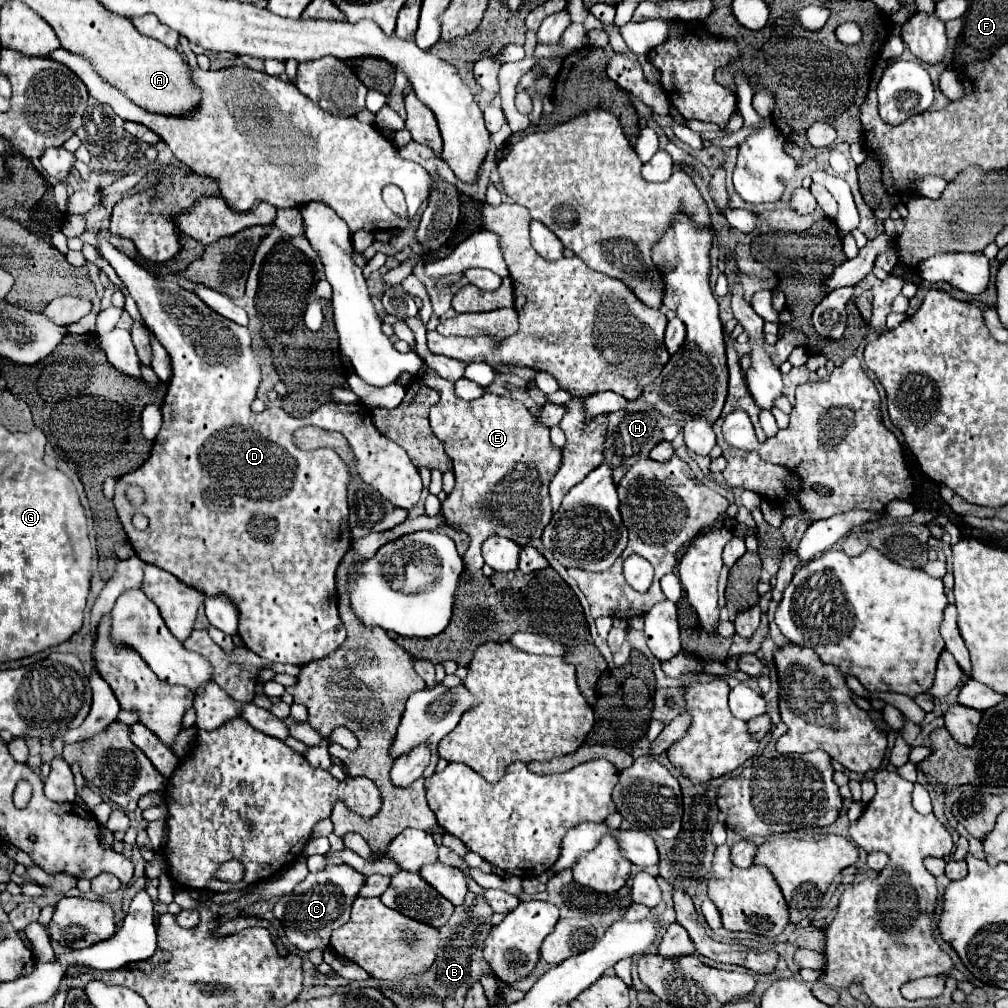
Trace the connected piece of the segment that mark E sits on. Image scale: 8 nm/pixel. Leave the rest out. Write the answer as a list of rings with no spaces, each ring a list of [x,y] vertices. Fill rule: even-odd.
[[[423,366],[417,374],[429,388],[435,388],[439,392],[439,402],[431,408],[429,422],[435,432],[435,436],[443,442],[445,454],[453,462],[453,474],[455,474],[455,488],[441,504],[441,516],[445,522],[459,532],[465,532],[471,538],[471,544],[463,556],[467,570],[481,570],[483,568],[483,556],[481,556],[481,544],[489,536],[505,536],[513,540],[519,546],[531,544],[535,538],[541,538],[543,528],[549,524],[553,512],[551,512],[551,500],[549,500],[549,482],[559,470],[561,464],[561,450],[555,450],[549,440],[549,430],[541,424],[537,424],[535,416],[513,398],[503,398],[495,394],[483,394],[481,398],[473,402],[463,402],[453,394],[453,382],[441,378],[435,370],[429,366]]]

